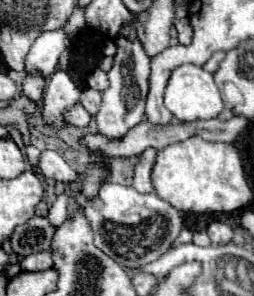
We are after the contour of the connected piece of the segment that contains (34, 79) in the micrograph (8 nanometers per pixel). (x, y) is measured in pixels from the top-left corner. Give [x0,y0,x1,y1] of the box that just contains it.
[22,72,46,102]

